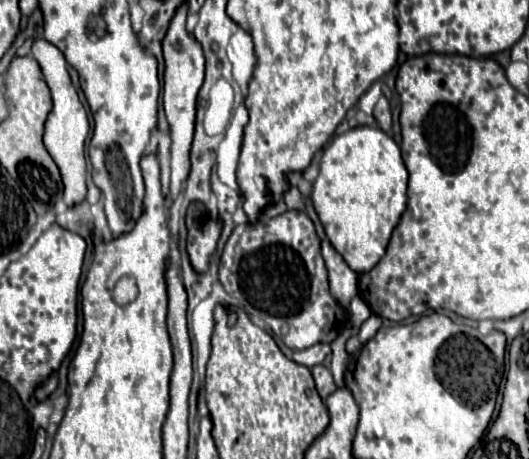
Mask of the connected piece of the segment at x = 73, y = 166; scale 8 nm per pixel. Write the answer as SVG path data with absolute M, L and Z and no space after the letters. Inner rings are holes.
M34 38L32 50L34 50L32 52L34 58L38 60L38 64L42 68L44 80L46 80L46 84L52 92L52 100L54 100L54 108L46 120L44 146L60 170L60 176L64 182L64 196L74 196L75 206L86 198L85 142L86 136L90 132L90 122L88 122L86 110L78 98L78 92L74 90L72 80L68 76L68 64L66 64L64 54L44 38Z

